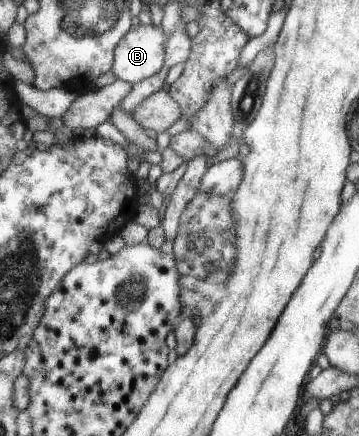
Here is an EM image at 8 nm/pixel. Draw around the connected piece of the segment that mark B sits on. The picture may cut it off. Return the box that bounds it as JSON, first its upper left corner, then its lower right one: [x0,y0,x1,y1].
[111,23,167,85]

